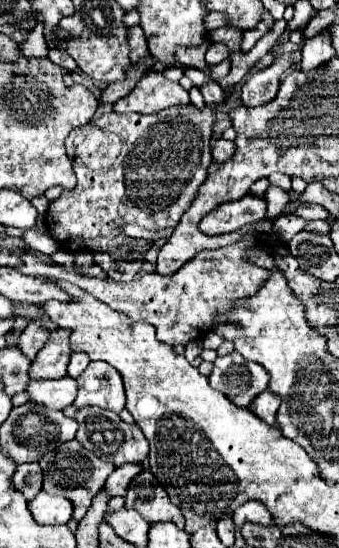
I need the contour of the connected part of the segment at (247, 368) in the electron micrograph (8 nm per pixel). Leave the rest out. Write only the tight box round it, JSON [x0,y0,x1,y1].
[208,353,268,407]

